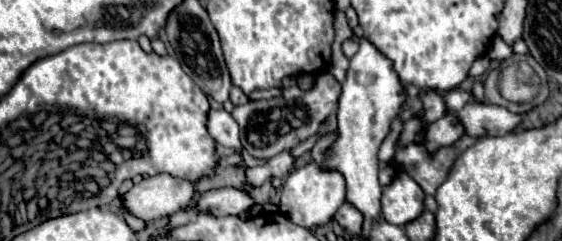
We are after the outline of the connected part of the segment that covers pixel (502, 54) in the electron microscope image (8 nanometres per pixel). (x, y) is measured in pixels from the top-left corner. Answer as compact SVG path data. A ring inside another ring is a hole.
M497 34L493 38L491 47L489 48L489 57L491 57L492 60L503 61L507 59L511 53L513 53L513 49Z

